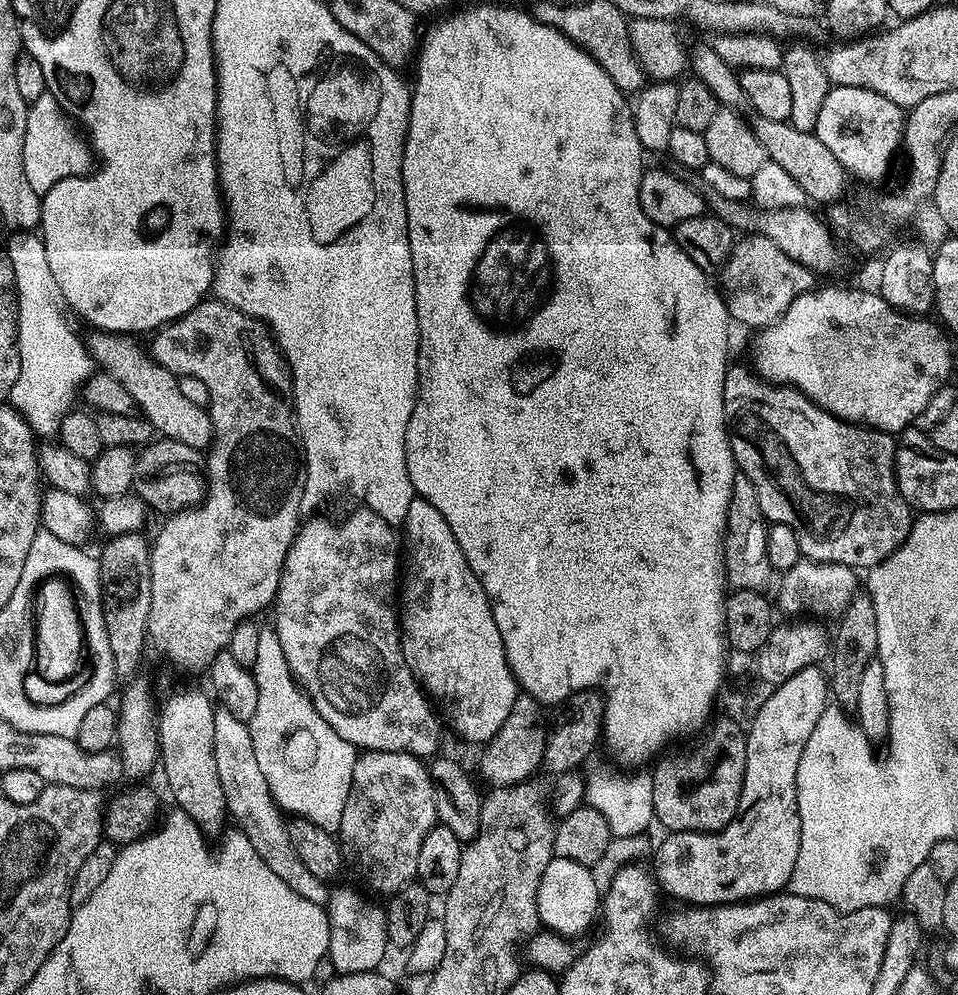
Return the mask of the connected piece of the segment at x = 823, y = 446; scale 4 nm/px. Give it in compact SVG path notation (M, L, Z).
M733 363L728 369L724 379L724 420L728 423L728 441L736 459L737 469L746 478L750 478L750 482L754 482L754 490L758 490L758 506L762 506L764 519L769 524L781 524L794 529L798 534L800 555L809 560L844 564L847 568L867 570L885 560L894 550L898 550L898 546L902 546L902 542L910 534L914 512L908 507L896 485L896 442L893 433L879 432L876 428L866 428L858 424L850 424L846 420L839 420L826 410L822 410L813 400L803 396L796 388L773 386L763 382L747 367L745 368Z

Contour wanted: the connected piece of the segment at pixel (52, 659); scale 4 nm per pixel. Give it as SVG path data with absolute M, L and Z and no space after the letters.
M51 576L38 588L36 602L40 608L36 616L36 636L34 632L34 654L38 656L41 676L50 682L70 679L80 666L84 656L84 632L81 626L80 611L71 583L60 576Z

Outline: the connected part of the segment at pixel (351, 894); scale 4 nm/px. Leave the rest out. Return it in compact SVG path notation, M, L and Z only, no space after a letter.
M333 887L328 894L326 905L328 913L328 925L330 926L330 946L328 947L327 958L332 961L332 967L337 973L349 972L358 974L359 972L375 972L381 967L384 960L384 951L389 951L388 943L388 917L385 909L380 908L372 900L367 900L360 892L355 892L352 888Z

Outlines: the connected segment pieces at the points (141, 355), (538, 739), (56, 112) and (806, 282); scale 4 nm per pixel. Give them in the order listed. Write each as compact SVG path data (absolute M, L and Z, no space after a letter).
M99 330L87 337L86 347L92 357L95 367L101 372L110 374L126 390L130 390L137 409L143 419L149 420L153 429L161 437L186 442L191 448L207 449L212 443L212 418L207 407L193 404L179 389L178 378L170 370L166 370L150 355L149 349L139 344L132 334L118 332L102 332Z
M517 695L514 706L510 706L510 714L506 722L494 734L494 738L483 745L480 756L480 776L493 789L511 788L514 784L531 781L532 776L543 765L544 749L548 747L549 733L544 732L545 709L533 696Z
M48 91L29 105L22 160L26 182L41 198L60 181L83 179L94 168L95 155L89 141L78 134L77 123Z
M744 234L733 243L732 253L724 261L719 269L718 287L720 295L724 297L724 304L728 307L729 317L740 324L749 324L752 330L767 328L769 324L775 324L781 314L802 294L812 291L814 287L814 273L806 266L792 261L770 240L757 234Z

